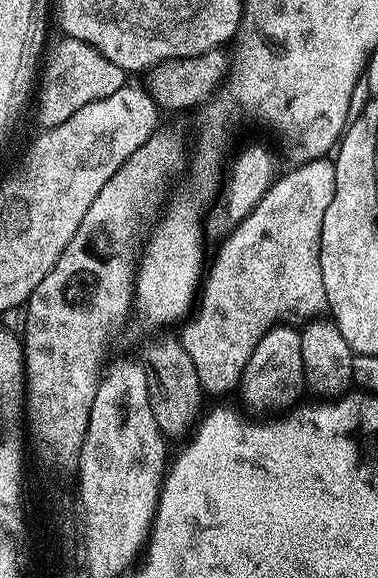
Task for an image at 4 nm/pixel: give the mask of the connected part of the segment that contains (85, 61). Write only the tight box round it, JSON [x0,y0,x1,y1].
[36,37,128,130]

